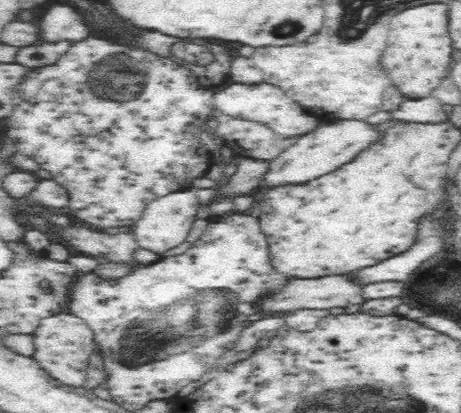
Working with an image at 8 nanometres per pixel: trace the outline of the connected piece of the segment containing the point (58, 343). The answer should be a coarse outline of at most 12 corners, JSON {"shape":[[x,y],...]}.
{"shape":[[66,313],[31,334],[40,367],[66,387],[83,387],[94,351],[88,325]]}

